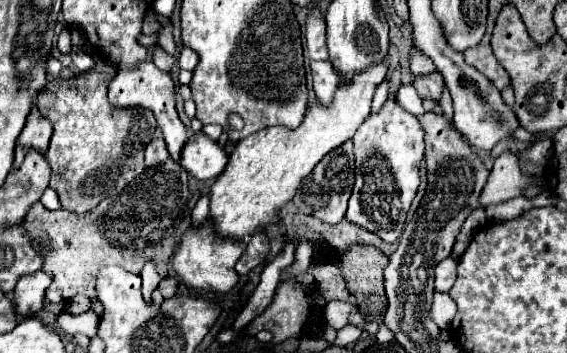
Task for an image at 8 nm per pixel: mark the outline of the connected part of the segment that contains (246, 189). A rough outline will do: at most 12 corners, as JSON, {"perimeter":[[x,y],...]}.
{"perimeter":[[390,57],[310,103],[296,129],[238,141],[210,189],[216,231],[242,237],[294,197],[370,115]]}

